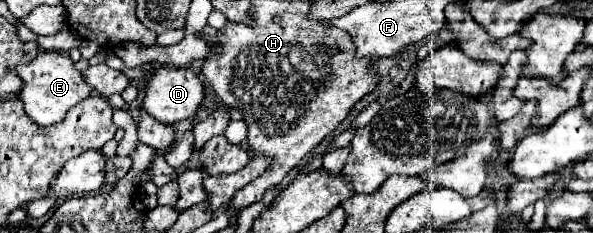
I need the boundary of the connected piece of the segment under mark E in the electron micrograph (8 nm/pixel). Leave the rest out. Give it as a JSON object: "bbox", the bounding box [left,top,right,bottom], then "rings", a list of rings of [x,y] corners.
{"bbox":[17,51,91,125],"rings":[[[41,51],[31,63],[19,65],[17,75],[23,81],[23,87],[19,91],[19,99],[23,101],[25,113],[37,123],[37,125],[55,125],[59,123],[65,113],[87,99],[91,95],[91,87],[85,83],[79,71],[75,71],[73,61],[69,59],[67,53],[57,53],[57,51]]]}

